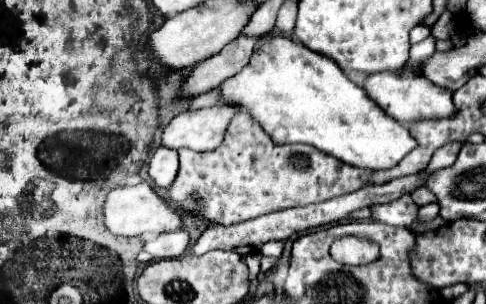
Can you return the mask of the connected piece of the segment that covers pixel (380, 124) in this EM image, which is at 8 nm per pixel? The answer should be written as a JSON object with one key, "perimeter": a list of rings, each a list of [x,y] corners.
{"perimeter":[[[284,35],[266,37],[250,57],[250,63],[234,77],[228,77],[218,91],[222,103],[234,103],[238,105],[238,111],[250,113],[250,117],[272,137],[272,141],[308,143],[354,167],[370,171],[390,169],[416,147],[416,141],[410,137],[408,129],[388,117],[374,101],[370,101],[366,91],[352,83],[330,57],[310,51],[302,43]]]}

